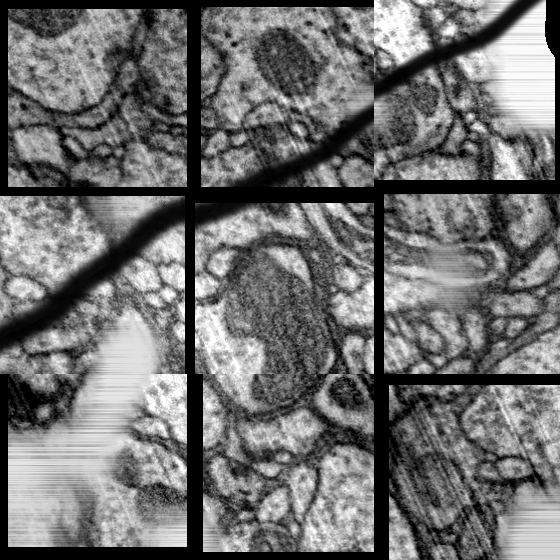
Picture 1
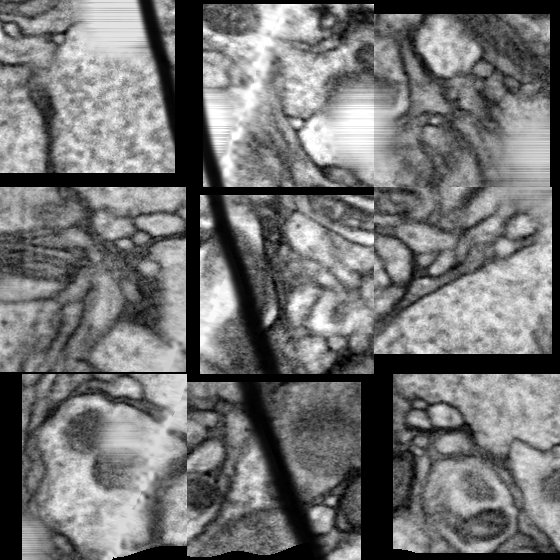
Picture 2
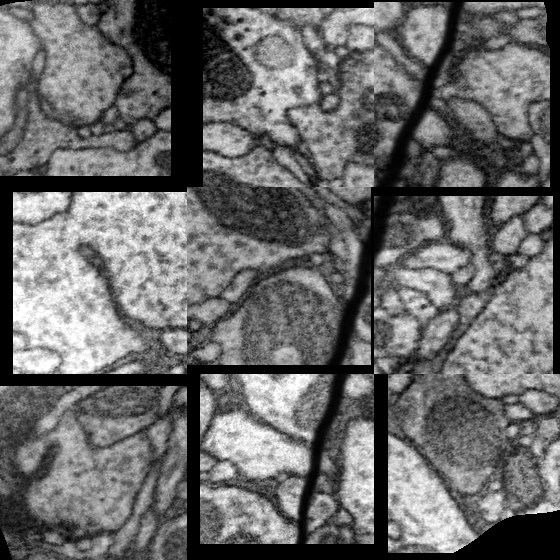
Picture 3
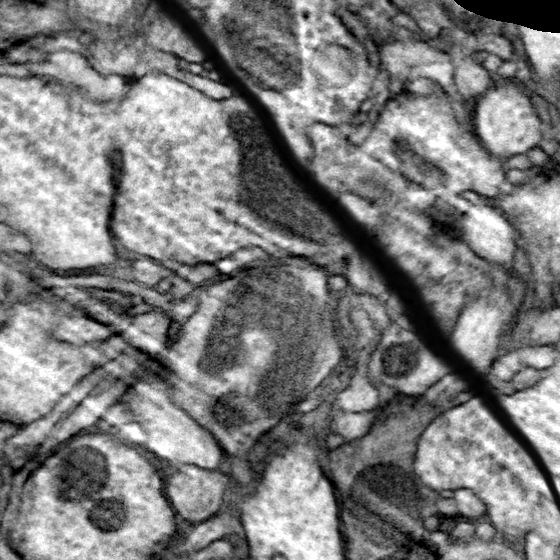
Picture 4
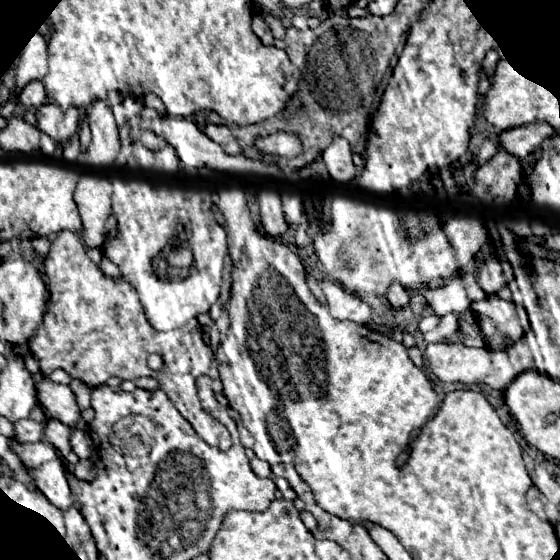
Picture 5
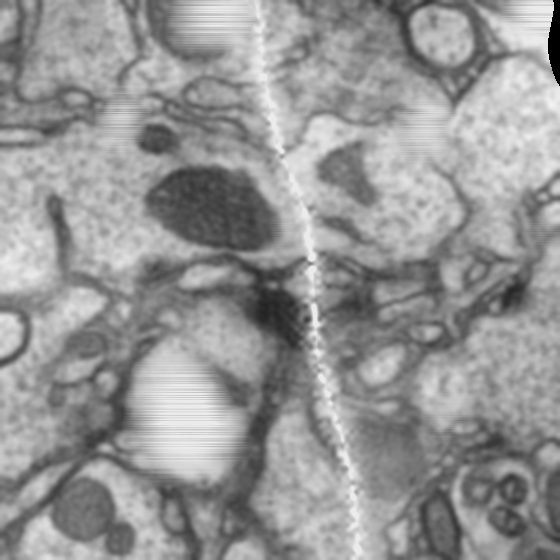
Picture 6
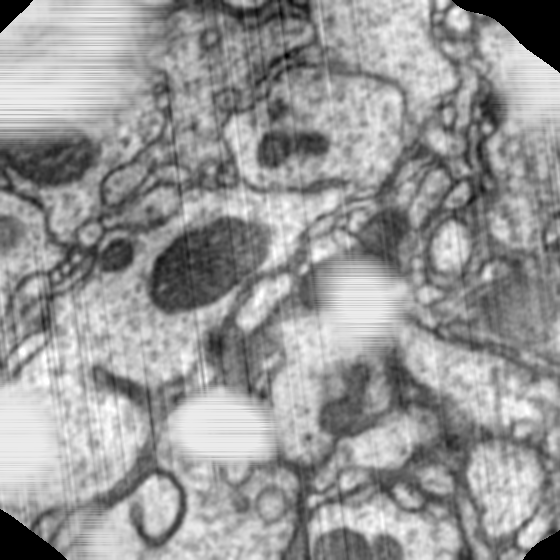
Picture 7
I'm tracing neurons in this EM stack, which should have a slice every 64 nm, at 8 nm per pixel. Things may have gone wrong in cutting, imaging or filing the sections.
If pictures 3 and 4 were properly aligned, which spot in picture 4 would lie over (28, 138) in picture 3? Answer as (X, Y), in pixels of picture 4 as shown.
(137, 45)

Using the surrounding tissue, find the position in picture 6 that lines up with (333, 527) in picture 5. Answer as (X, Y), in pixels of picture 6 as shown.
(57, 109)

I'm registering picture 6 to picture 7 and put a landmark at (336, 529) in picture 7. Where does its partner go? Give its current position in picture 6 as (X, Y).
(101, 485)

